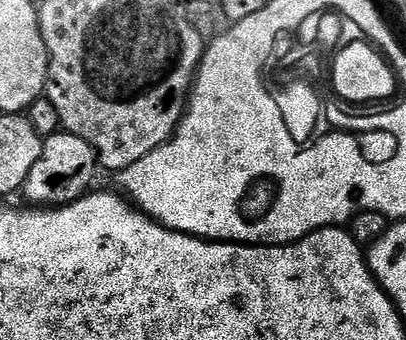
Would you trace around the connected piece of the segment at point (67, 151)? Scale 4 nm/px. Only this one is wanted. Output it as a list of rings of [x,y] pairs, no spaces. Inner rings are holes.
[[[59,132],[44,139],[40,160],[36,160],[32,172],[28,172],[28,180],[22,185],[20,194],[30,201],[27,203],[38,208],[67,206],[88,193],[98,170],[100,171],[98,153],[92,144],[88,144],[88,140],[80,140],[80,136],[75,134]]]

